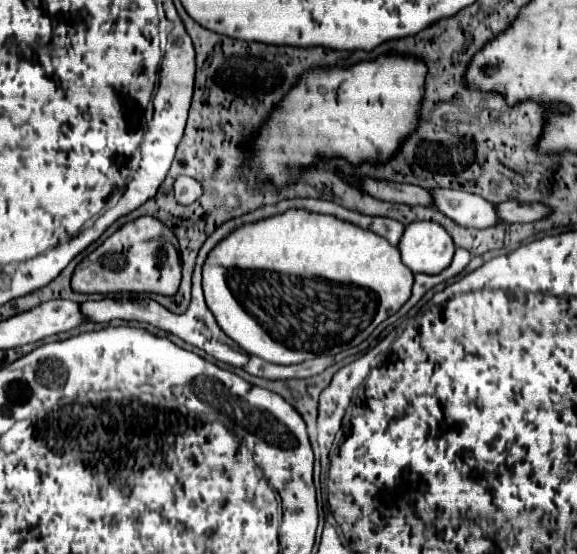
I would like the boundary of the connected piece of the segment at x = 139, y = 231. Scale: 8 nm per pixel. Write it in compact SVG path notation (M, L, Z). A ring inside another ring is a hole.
M143 216L127 222L115 234L111 234L99 248L95 248L87 258L83 258L71 278L75 292L83 294L161 294L175 296L181 284L181 260L177 250L177 240L171 228L163 222Z

